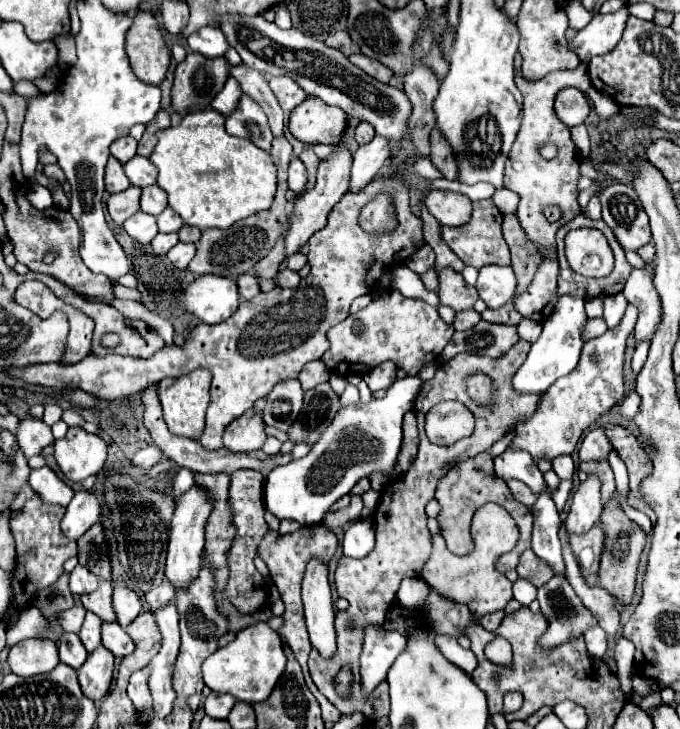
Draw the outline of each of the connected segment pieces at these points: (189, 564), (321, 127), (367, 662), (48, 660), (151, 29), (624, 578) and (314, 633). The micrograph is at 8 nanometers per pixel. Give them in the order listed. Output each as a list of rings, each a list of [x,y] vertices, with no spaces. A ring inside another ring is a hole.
[[[194,486],[190,492],[186,492],[178,504],[176,512],[172,518],[172,528],[170,528],[170,542],[168,542],[168,560],[166,560],[166,578],[176,590],[188,588],[188,584],[198,576],[200,572],[200,558],[204,552],[204,524],[210,516],[212,502],[208,494]]]
[[[308,96],[290,114],[290,132],[304,144],[338,144],[348,126],[348,116],[336,106]]]
[[[370,626],[366,630],[364,648],[360,656],[360,674],[364,694],[372,692],[390,670],[396,656],[404,650],[406,638],[400,632],[386,632],[382,626]]]
[[[42,638],[22,640],[10,648],[8,654],[10,670],[16,676],[24,676],[24,678],[46,674],[60,664],[56,650],[58,646],[52,640],[42,640]]]
[[[136,12],[126,36],[126,54],[134,74],[146,84],[160,84],[170,66],[170,50],[152,12]]]
[[[614,496],[602,510],[600,516],[604,534],[606,534],[606,542],[604,542],[604,552],[602,552],[602,562],[600,562],[600,578],[598,584],[608,590],[612,596],[616,594],[620,600],[628,602],[632,600],[634,594],[634,582],[636,582],[636,572],[638,572],[638,562],[640,562],[640,554],[646,546],[646,534],[640,532],[640,526],[636,526],[636,522],[632,522],[624,510],[622,510],[622,496]]]
[[[312,558],[306,564],[306,574],[302,582],[302,602],[312,646],[320,650],[324,658],[330,658],[336,652],[334,606],[328,582],[328,566],[318,558]]]

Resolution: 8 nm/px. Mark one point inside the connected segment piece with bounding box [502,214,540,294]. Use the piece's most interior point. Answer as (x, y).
(525, 258)

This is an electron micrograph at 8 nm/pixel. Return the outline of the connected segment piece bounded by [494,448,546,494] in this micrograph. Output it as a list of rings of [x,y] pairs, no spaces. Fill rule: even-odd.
[[[504,450],[500,456],[494,458],[494,474],[502,480],[520,480],[524,484],[528,484],[534,492],[542,492],[542,488],[546,486],[542,472],[538,470],[536,462],[532,460],[532,456],[524,450]]]

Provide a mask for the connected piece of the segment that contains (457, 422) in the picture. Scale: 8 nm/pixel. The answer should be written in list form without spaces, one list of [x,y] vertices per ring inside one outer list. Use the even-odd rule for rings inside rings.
[[[440,402],[426,414],[426,434],[434,444],[454,444],[474,430],[474,416],[460,402]]]

